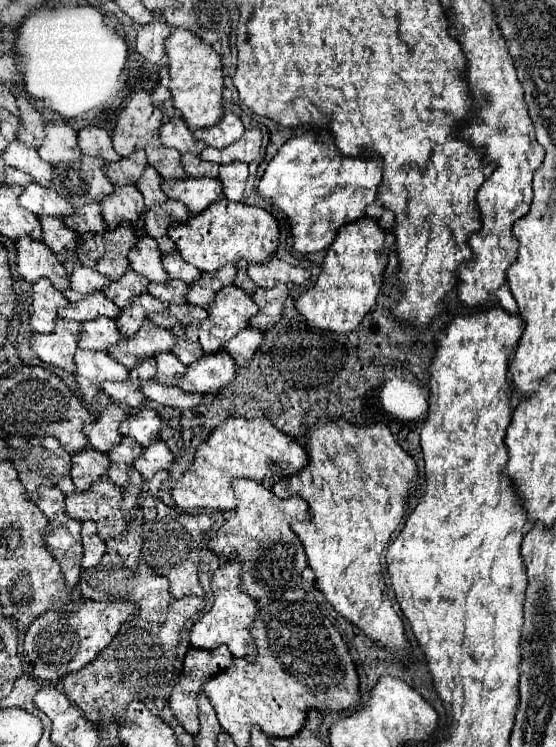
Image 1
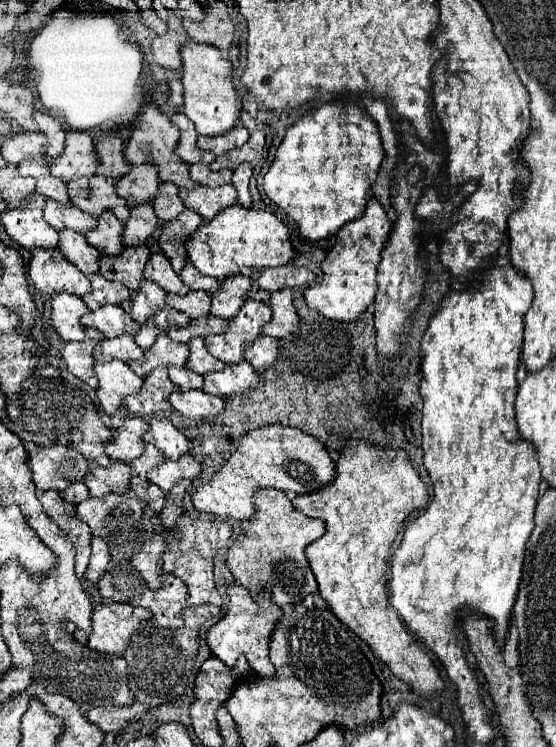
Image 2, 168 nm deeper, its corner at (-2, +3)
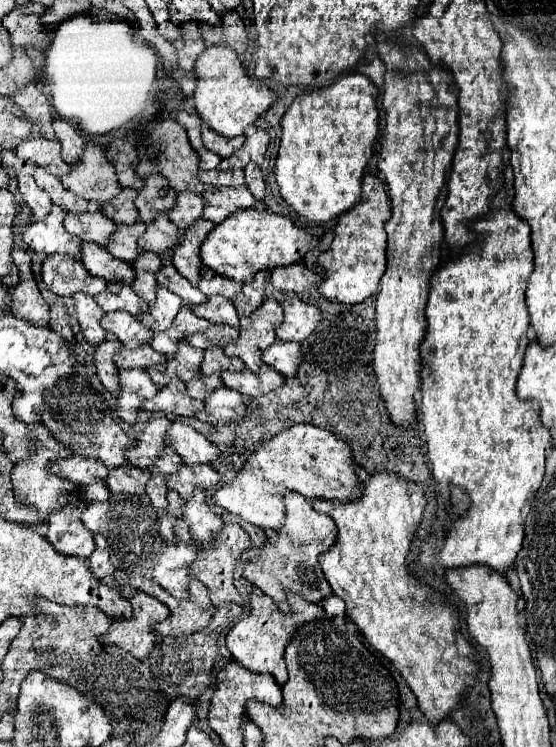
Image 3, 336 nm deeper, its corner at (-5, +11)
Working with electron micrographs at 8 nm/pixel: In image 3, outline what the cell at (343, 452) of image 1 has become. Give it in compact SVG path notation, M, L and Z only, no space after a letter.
M368 473L362 481L362 495L358 501L328 501L312 499L312 507L320 513L328 513L338 527L338 537L334 545L320 555L320 565L326 581L332 587L332 593L346 603L346 611L356 623L358 631L366 641L392 661L400 671L404 681L410 685L412 693L418 699L420 709L432 725L438 725L460 701L460 695L468 685L472 685L476 673L481 671L475 660L473 647L463 638L463 646L457 645L458 617L450 605L444 605L444 599L438 593L432 593L428 587L418 585L418 581L408 573L408 551L410 541L420 525L422 511L426 505L424 487L414 481L406 481L396 473Z

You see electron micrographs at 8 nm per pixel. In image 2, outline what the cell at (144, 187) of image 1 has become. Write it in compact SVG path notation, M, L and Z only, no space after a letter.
M161 183L161 193L153 201L153 209L161 221L175 219L183 209L183 201L179 199L179 187L173 183Z

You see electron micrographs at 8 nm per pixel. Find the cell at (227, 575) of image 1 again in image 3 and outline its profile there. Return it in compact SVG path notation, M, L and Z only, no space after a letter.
M254 587L252 593L248 595L248 615L242 615L224 637L226 639L226 649L230 651L230 655L234 657L236 663L240 663L244 669L250 669L252 673L270 673L270 675L274 675L278 685L282 685L288 679L286 663L282 659L288 639L292 637L292 633L302 623L312 621L312 619L322 615L320 607L300 599L294 593L286 591L286 601L290 605L290 613L282 613L268 595L264 595L258 587Z

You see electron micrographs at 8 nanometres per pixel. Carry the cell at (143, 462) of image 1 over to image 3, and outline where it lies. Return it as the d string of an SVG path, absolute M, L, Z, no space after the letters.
M206 463L202 465L182 465L176 473L172 473L170 477L166 477L166 485L168 489L174 489L180 493L180 497L186 501L190 499L194 487L210 487L220 483L218 473Z

